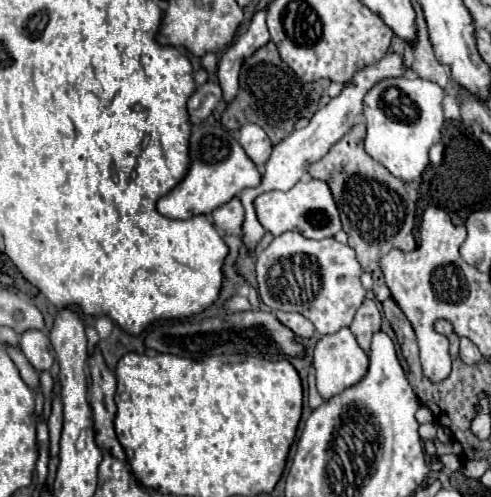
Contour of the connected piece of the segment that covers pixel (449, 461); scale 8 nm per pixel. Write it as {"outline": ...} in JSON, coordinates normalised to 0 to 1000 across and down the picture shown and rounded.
{"outline":[[[925,913],[888,918],[888,926],[896,926],[896,930],[900,930],[900,938],[904,938],[904,946],[908,946],[908,950],[929,950],[929,946],[937,942],[937,926],[933,926],[933,918],[925,918]]]}

